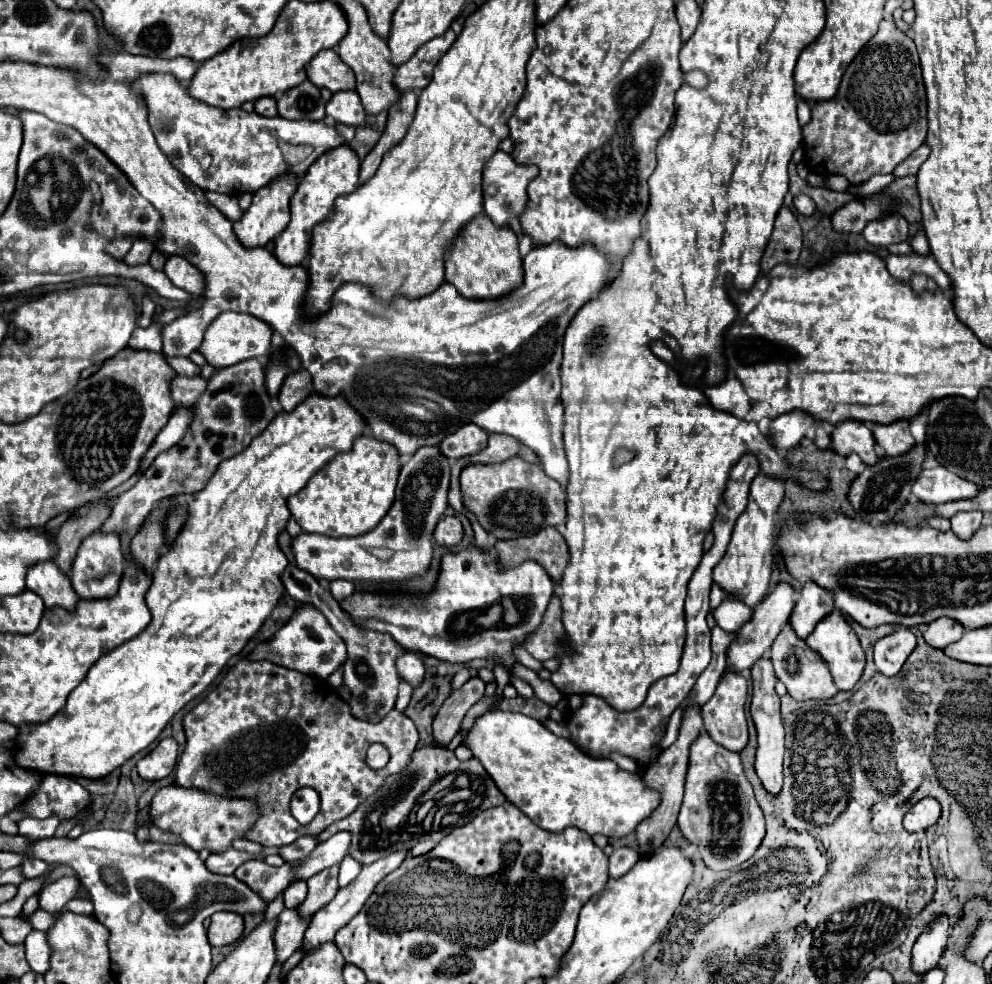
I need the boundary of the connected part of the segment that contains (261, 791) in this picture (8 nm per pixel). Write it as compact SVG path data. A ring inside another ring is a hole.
M240 660L236 666L232 666L222 682L214 686L210 694L186 714L184 732L188 744L182 752L174 782L182 786L188 784L204 788L222 796L254 798L262 808L262 816L246 834L246 838L264 846L286 846L302 834L320 834L332 822L346 818L368 796L372 796L372 792L376 792L376 788L380 788L388 776L402 772L408 766L418 744L416 726L404 712L392 708L392 712L388 712L388 716L376 724L356 720L348 708L348 702L336 694L336 688L328 680L276 666L270 660ZM374 742L386 744L390 752L390 762L382 770L372 770L366 764L366 750ZM304 786L314 788L320 796L320 812L306 826L298 824L290 812L290 800L294 792Z

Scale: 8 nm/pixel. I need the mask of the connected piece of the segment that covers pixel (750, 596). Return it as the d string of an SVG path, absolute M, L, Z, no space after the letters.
M762 470L754 476L754 480L750 484L746 512L740 514L740 518L732 530L732 538L726 548L726 554L714 566L714 582L724 592L736 594L740 598L740 602L744 602L748 606L754 606L756 602L760 602L768 592L770 572L772 572L772 564L774 564L774 554L772 554L774 516L784 500L784 492L786 492L786 480L768 476Z

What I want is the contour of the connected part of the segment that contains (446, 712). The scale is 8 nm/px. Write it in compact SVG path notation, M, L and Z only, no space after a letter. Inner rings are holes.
M478 676L470 678L460 690L454 690L446 702L440 706L434 722L432 736L438 748L446 748L448 742L460 732L460 722L466 716L468 708L484 696L486 684Z

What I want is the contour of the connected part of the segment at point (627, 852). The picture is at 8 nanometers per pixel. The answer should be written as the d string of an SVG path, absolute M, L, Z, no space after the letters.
M630 846L614 848L614 852L610 856L610 876L612 878L624 876L638 862L638 858L640 858L640 854Z

